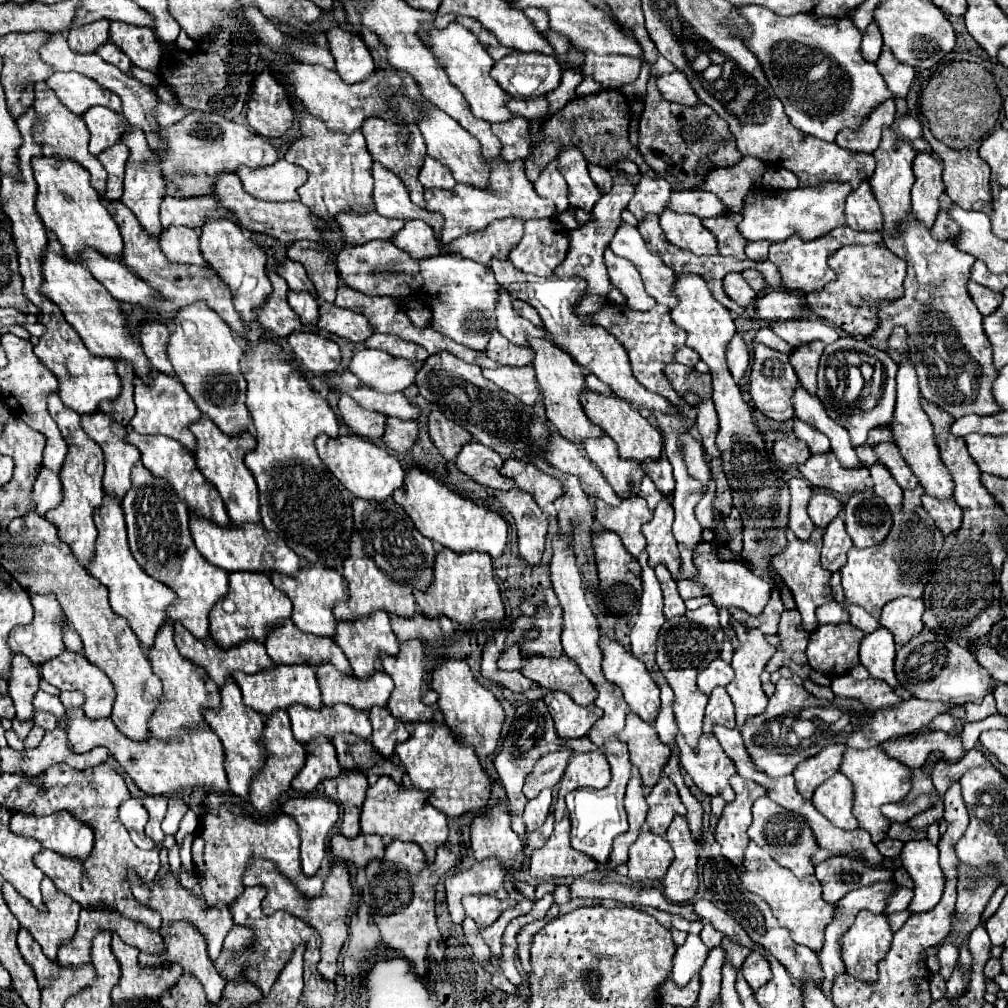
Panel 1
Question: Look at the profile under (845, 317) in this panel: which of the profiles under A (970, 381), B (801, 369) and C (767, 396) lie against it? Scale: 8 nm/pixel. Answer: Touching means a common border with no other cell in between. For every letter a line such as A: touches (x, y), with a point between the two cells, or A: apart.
A: touches (904, 277)
B: apart
C: apart

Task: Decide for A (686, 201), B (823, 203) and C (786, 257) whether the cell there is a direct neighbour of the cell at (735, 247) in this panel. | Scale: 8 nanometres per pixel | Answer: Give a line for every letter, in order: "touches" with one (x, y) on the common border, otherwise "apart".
A: touches (715, 216)
B: touches (739, 230)
C: apart

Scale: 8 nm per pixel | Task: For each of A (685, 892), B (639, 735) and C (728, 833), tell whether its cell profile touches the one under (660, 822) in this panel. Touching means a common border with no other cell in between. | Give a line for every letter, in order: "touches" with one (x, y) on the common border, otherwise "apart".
A: touches (671, 821)
B: touches (655, 784)
C: apart

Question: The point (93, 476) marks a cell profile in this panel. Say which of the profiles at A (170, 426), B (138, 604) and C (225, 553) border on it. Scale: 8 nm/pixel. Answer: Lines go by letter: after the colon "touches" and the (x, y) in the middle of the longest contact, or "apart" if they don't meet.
A: apart
B: touches (96, 530)
C: apart

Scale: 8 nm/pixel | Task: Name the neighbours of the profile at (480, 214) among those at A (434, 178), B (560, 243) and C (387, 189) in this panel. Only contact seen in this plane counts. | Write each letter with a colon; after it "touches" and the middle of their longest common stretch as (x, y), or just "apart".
A: touches (440, 187)
B: touches (539, 218)
C: touches (443, 219)

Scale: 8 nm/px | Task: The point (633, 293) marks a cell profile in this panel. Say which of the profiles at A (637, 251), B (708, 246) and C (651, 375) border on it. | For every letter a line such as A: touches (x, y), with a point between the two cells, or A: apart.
A: touches (637, 271)
B: apart
C: touches (639, 310)

